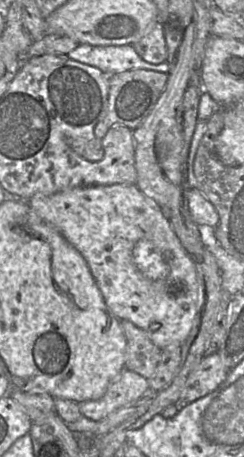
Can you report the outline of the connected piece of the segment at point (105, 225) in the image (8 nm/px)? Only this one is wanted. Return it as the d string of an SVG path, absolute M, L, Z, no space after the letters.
M127 184L77 187L53 195L37 194L25 201L81 253L113 315L143 330L161 350L186 340L197 313L196 267L158 204Z

